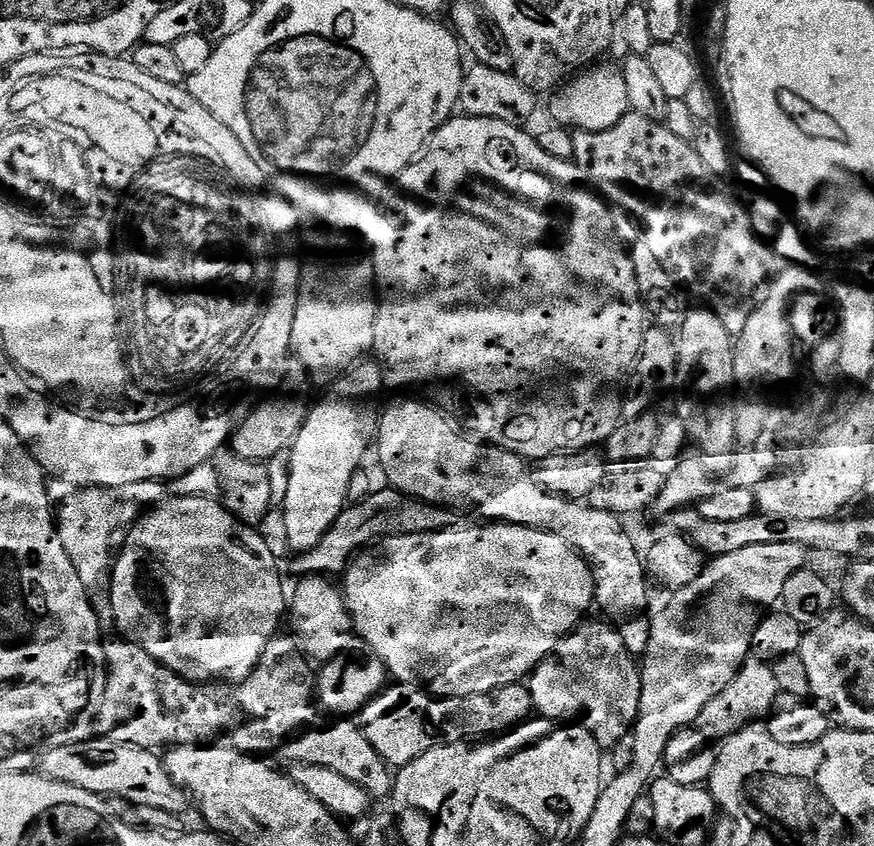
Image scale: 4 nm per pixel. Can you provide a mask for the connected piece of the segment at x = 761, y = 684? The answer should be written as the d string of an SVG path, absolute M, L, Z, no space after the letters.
M749 658L744 661L744 665L732 679L730 686L726 686L726 690L722 690L722 694L718 694L718 698L709 702L706 710L702 710L702 714L696 719L695 727L699 728L700 733L708 741L723 742L743 728L763 721L771 713L774 702L780 693L778 678L774 678L772 664L767 660Z

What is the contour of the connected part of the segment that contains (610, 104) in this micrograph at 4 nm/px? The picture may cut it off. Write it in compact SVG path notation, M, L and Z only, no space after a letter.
M604 63L583 69L551 93L552 101L548 104L548 112L556 119L553 121L557 125L569 130L597 132L614 126L630 111L623 71L619 67L611 68Z

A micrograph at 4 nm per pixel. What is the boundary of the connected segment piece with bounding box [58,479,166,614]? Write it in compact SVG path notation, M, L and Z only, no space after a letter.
M159 479L130 482L129 484L114 484L111 486L80 486L64 501L58 504L58 527L60 537L78 570L82 582L87 586L89 593L94 597L99 611L104 614L112 611L112 566L114 563L114 548L112 552L112 539L116 531L127 529L136 523L138 517L153 504L157 504L165 497L166 491Z

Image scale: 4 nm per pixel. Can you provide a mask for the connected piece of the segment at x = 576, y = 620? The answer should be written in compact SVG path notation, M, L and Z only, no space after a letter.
M461 522L453 524L450 528L435 530L405 530L385 536L382 540L384 556L375 556L368 551L357 555L347 565L348 573L345 574L344 580L342 579L345 599L352 611L355 635L359 639L361 636L368 643L365 645L375 652L376 656L382 658L389 673L397 681L415 682L423 691L441 698L486 694L502 686L527 681L538 665L558 647L561 640L587 617L584 615L587 614L588 607L593 607L596 599L596 579L592 577L591 564L571 540L559 531L549 530L544 526L527 528L524 524L508 524L512 522L468 523L472 522Z

